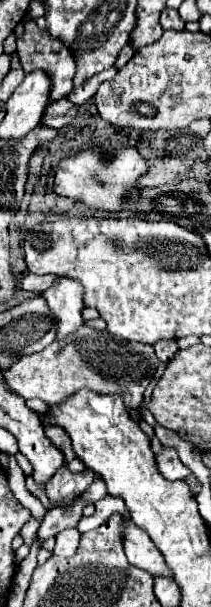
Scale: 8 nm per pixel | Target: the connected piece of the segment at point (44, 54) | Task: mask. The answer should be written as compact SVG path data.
M30 17L24 21L24 35L18 39L18 57L26 73L36 69L48 71L52 79L50 101L58 101L72 91L76 71L72 51L62 41L50 37L46 29L40 29Z

